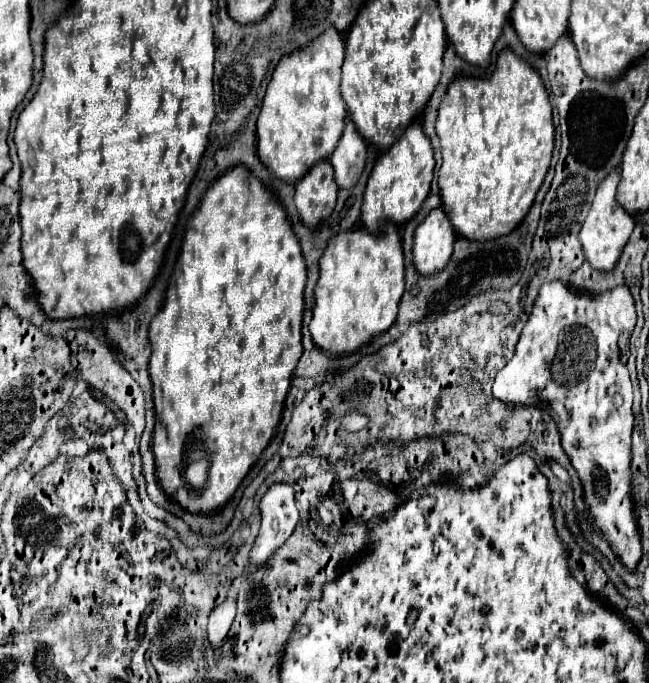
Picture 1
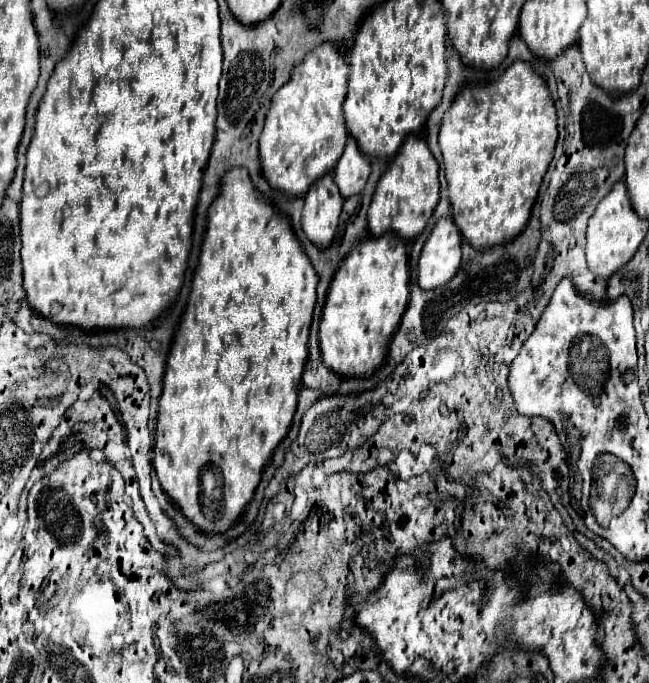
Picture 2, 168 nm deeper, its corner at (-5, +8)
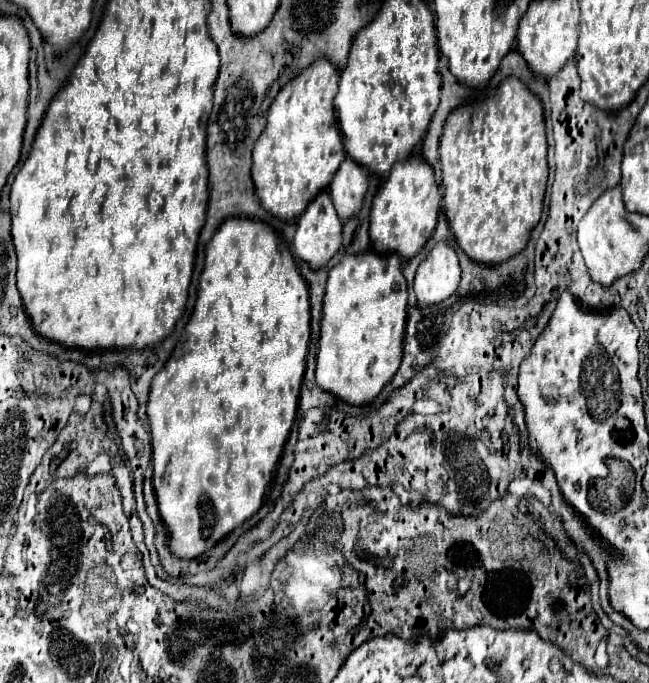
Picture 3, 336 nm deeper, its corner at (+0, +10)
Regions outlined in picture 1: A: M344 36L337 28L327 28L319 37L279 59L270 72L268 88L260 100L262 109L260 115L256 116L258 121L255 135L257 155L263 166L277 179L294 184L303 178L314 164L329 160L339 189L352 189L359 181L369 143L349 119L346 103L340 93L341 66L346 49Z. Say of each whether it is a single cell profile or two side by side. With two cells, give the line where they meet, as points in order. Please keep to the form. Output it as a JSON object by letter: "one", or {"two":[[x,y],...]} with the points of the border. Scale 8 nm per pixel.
{"A":{"two":[[348,118],[344,122],[343,130],[335,148],[329,155],[329,159]]}}

